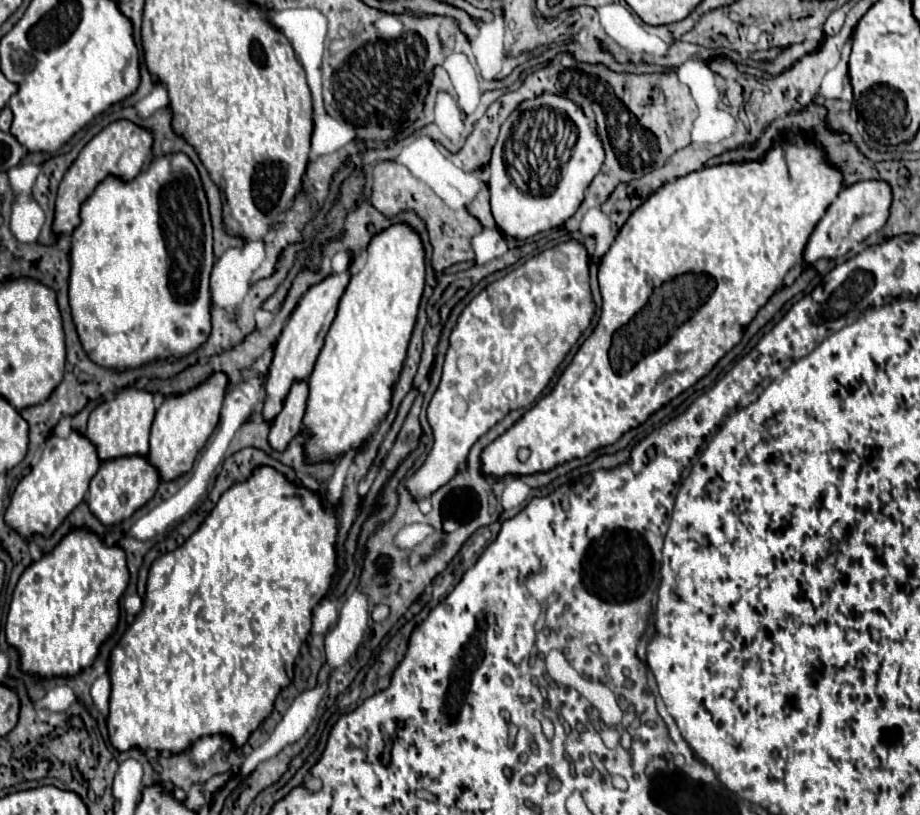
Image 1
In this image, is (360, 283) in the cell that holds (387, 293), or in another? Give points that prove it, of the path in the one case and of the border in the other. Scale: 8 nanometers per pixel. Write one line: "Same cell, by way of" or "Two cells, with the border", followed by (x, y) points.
Same cell, by way of (372, 299)

